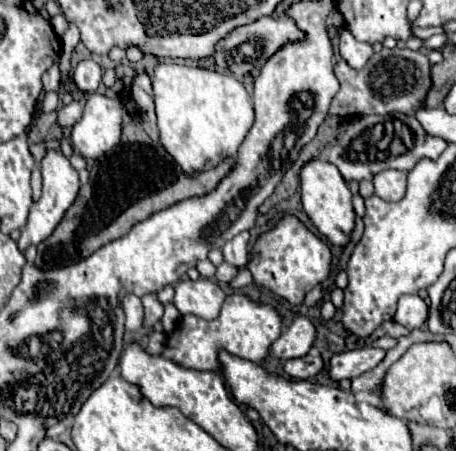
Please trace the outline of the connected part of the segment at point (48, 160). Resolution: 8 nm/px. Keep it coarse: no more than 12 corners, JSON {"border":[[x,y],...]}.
{"border":[[46,148],[42,196],[30,208],[18,248],[40,244],[76,200],[70,160]]}

